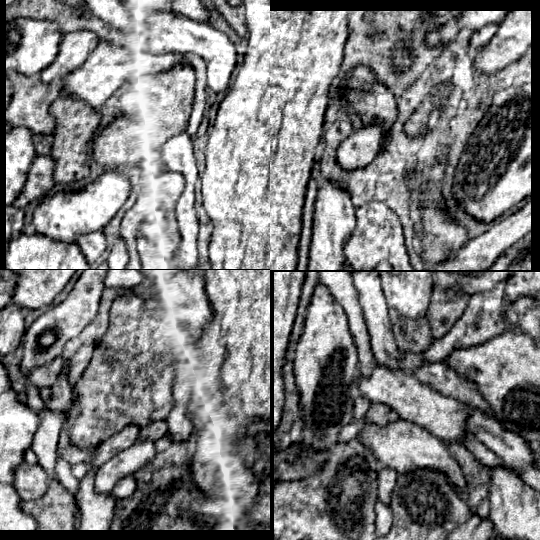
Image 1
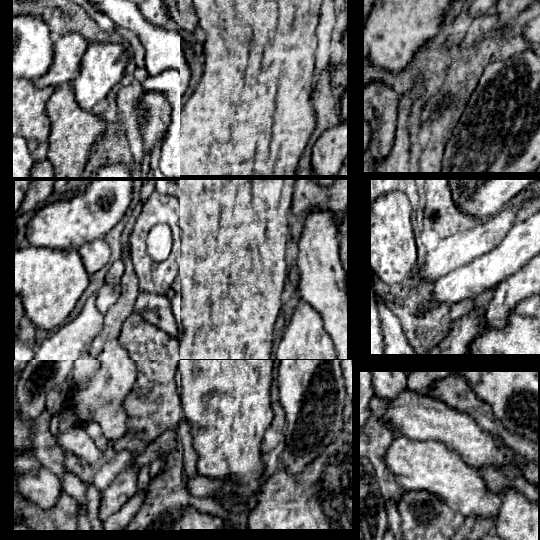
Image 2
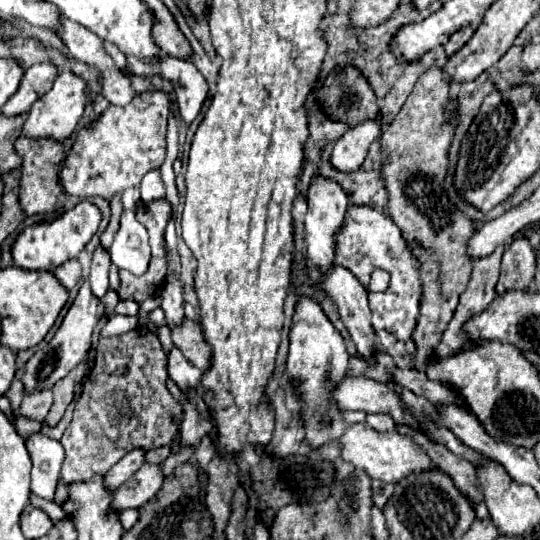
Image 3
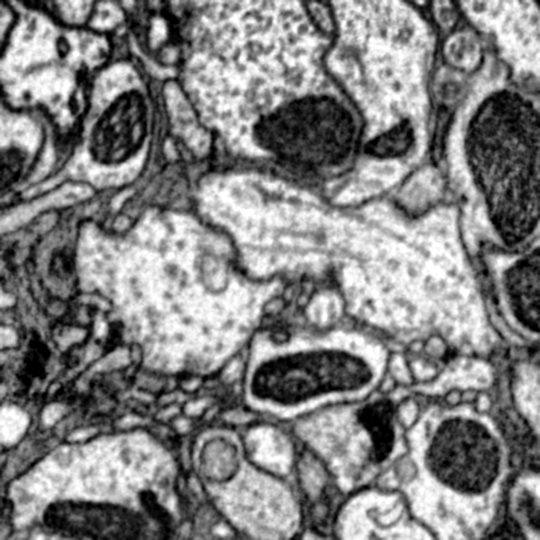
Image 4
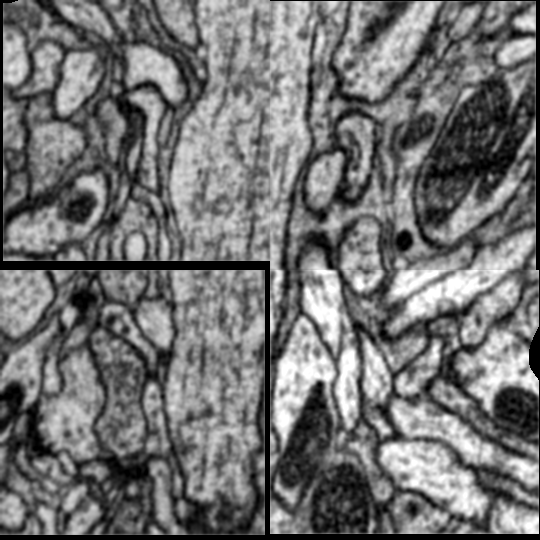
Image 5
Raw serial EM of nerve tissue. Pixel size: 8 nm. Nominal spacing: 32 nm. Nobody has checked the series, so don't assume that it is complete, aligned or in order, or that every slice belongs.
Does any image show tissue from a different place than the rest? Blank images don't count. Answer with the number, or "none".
4

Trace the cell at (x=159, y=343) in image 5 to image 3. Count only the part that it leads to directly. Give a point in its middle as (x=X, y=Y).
(x=190, y=337)

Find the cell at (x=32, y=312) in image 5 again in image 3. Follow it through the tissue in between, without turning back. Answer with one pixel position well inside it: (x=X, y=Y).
(x=29, y=302)

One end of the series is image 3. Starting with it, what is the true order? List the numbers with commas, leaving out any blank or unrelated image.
3, 1, 2, 5

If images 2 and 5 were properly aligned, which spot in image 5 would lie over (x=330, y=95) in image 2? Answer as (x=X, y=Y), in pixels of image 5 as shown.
(x=323, y=117)

